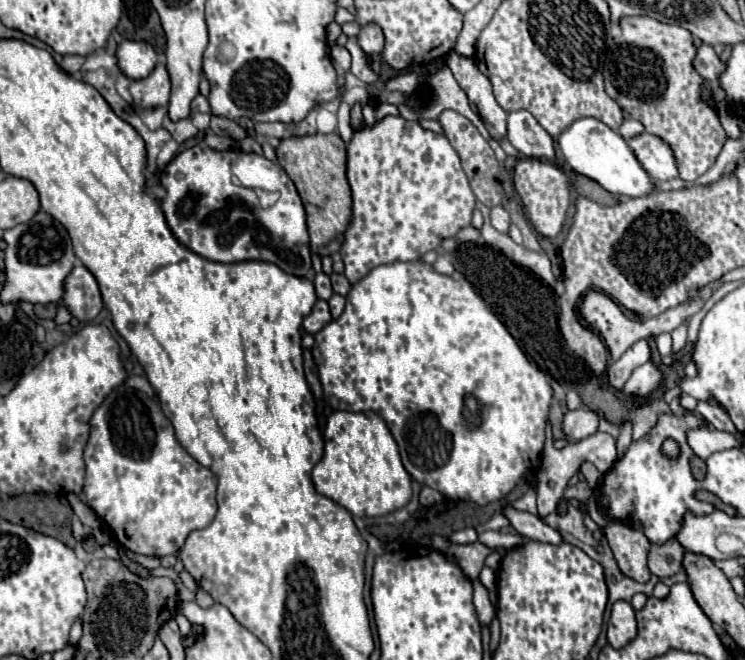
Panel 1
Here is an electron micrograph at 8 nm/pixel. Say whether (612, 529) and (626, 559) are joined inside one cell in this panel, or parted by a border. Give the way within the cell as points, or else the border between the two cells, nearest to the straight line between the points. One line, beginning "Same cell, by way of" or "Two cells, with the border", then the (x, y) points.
Same cell, by way of (621, 558)

